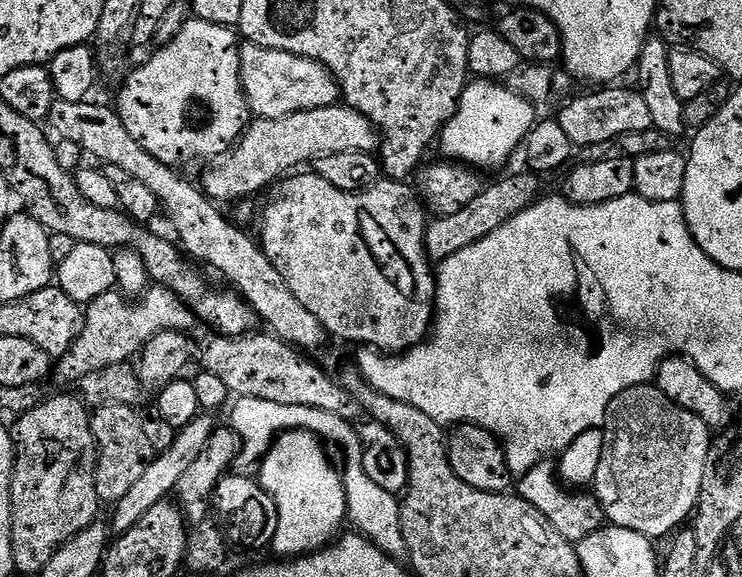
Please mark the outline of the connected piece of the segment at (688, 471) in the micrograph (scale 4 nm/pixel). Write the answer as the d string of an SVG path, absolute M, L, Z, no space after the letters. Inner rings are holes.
M655 383L635 384L617 396L606 420L605 449L602 450L602 460L594 481L594 495L600 502L605 519L613 527L634 530L651 540L675 533L684 524L682 522L695 513L700 501L702 478L706 474L714 443L712 436L698 414L682 410L682 406L666 398Z

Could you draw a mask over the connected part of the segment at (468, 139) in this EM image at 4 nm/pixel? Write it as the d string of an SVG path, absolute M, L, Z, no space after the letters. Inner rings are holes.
M473 79L468 87L464 89L462 98L458 102L458 110L454 118L446 124L440 131L438 137L438 148L445 152L443 154L449 161L459 162L463 165L469 165L476 170L482 168L500 168L512 156L512 151L519 149L528 138L528 133L532 131L534 125L538 122L537 105L528 100L519 92L503 83L494 80Z

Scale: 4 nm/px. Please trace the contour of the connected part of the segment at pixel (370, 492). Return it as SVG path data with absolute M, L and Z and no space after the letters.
M239 397L235 401L237 404L231 405L232 420L230 426L238 434L240 439L240 459L239 463L259 465L268 453L269 448L276 441L277 436L282 432L312 432L319 436L321 441L327 442L333 449L340 451L340 456L344 459L342 464L342 475L344 478L344 493L346 494L346 506L348 515L346 517L349 525L353 524L355 531L366 537L374 546L393 558L407 557L406 538L402 538L402 526L400 525L400 500L394 493L387 493L382 490L366 474L366 466L362 462L364 445L360 438L357 425L340 418L329 411L311 408L310 406L284 406L281 403L266 402L261 398Z

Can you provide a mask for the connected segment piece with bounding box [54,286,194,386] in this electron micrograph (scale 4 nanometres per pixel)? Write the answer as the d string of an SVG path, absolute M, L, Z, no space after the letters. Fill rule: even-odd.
M159 286L149 287L143 296L133 300L116 290L107 292L90 301L83 313L84 327L74 346L70 346L70 350L66 350L66 354L54 364L54 380L60 384L76 386L88 374L139 357L146 342L150 342L154 334L187 333L188 327L194 324L192 309L181 302L170 289Z

